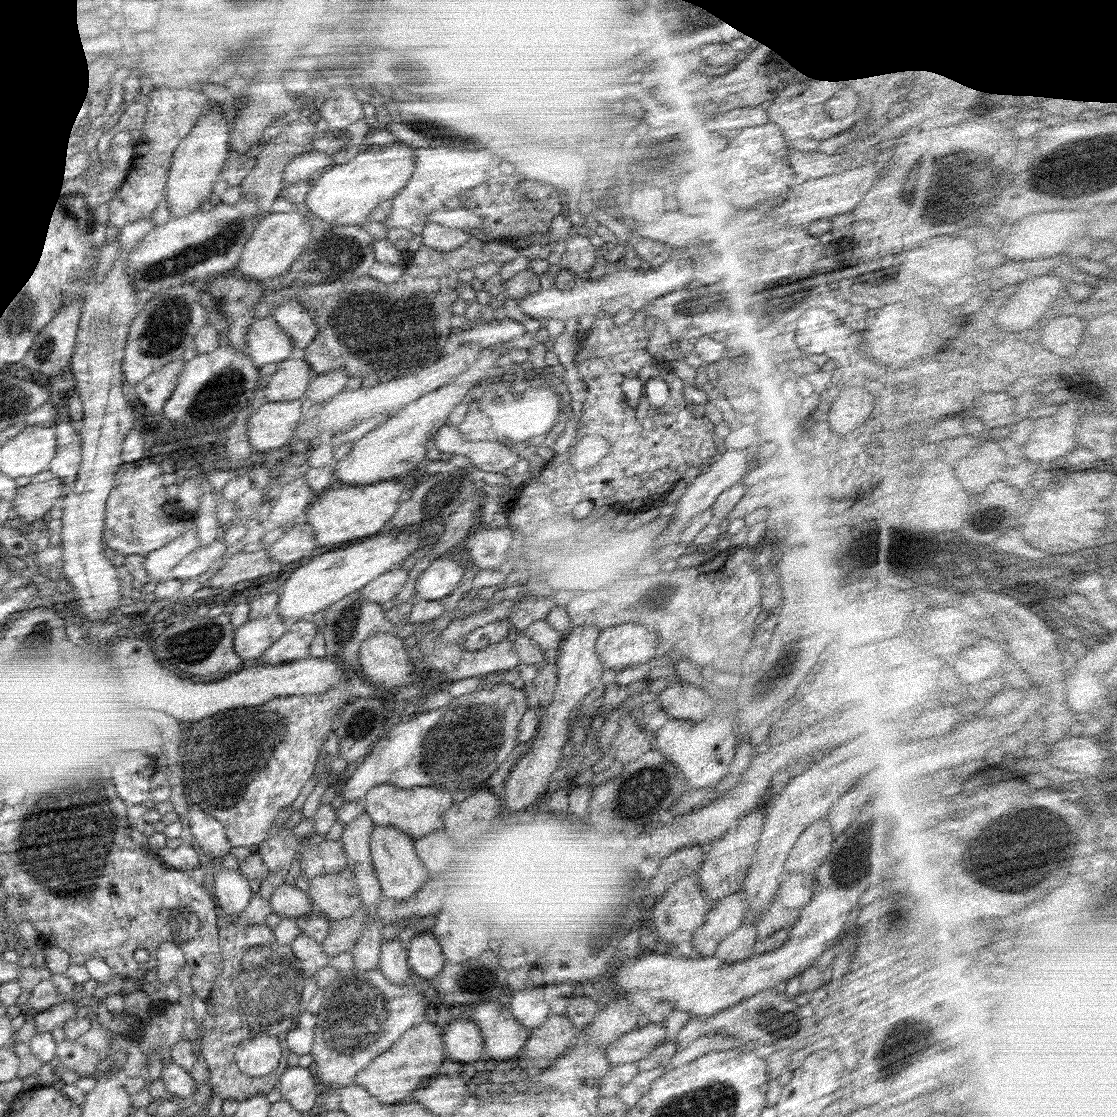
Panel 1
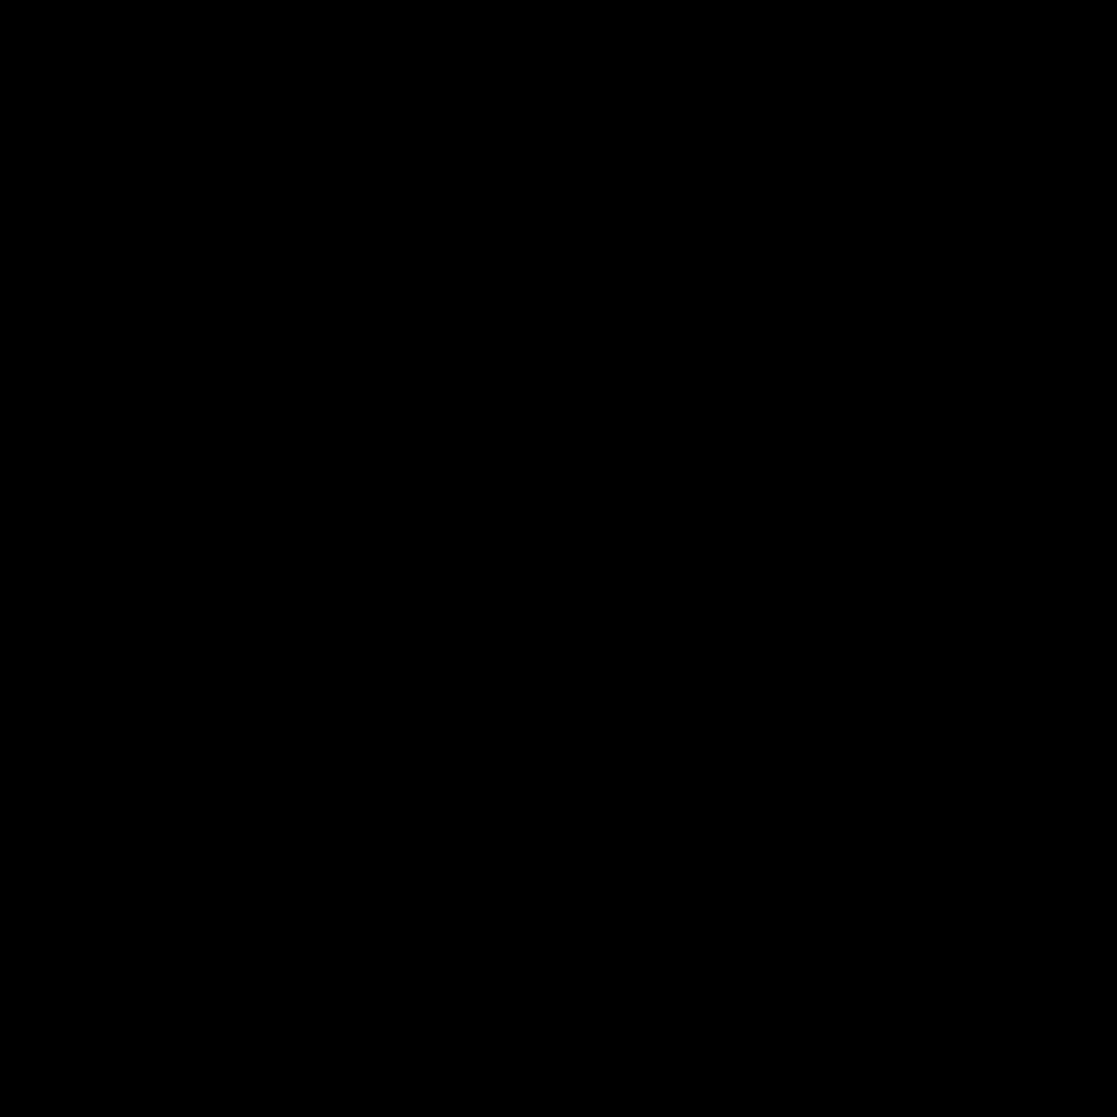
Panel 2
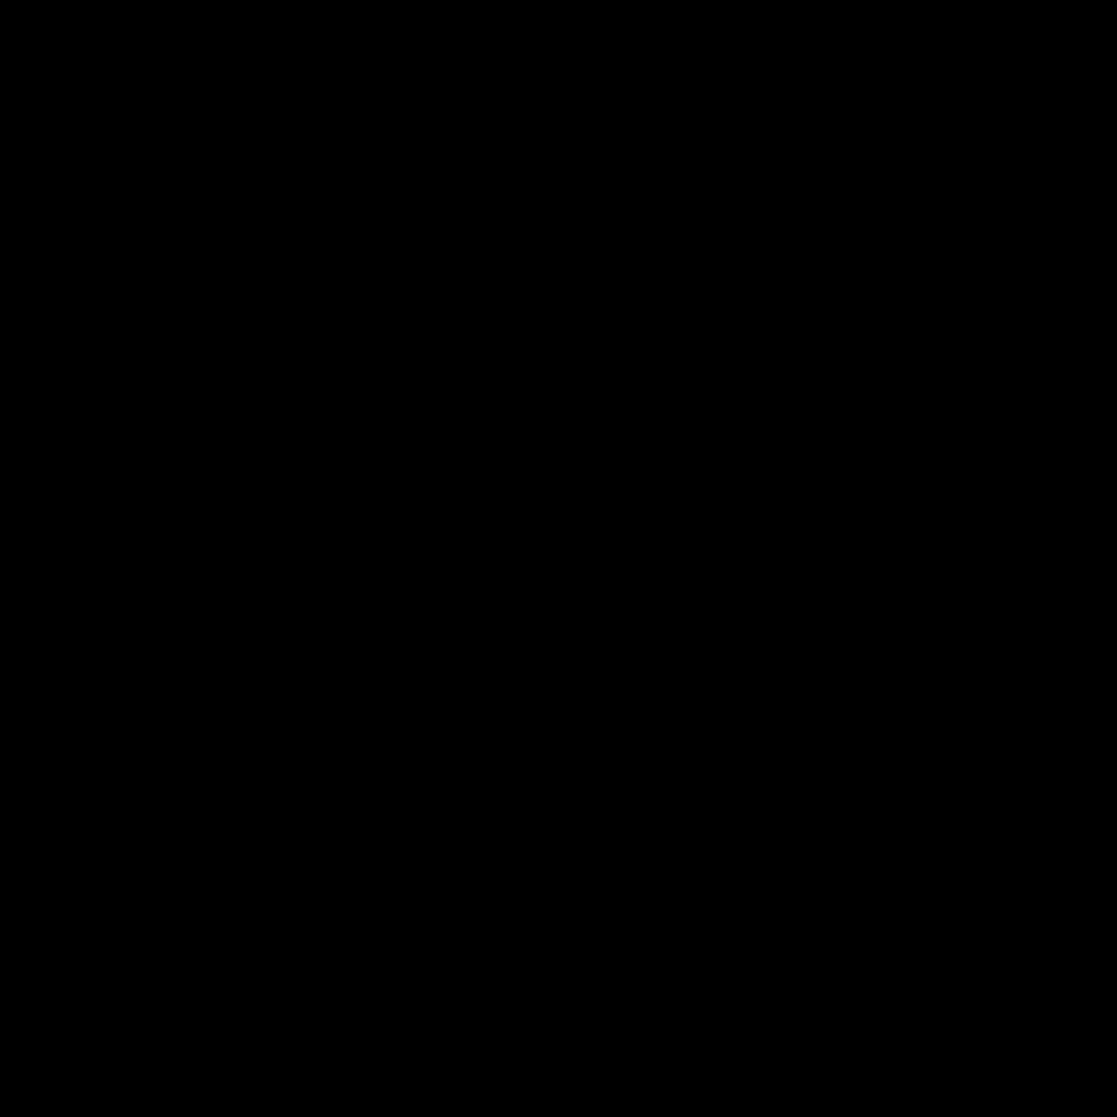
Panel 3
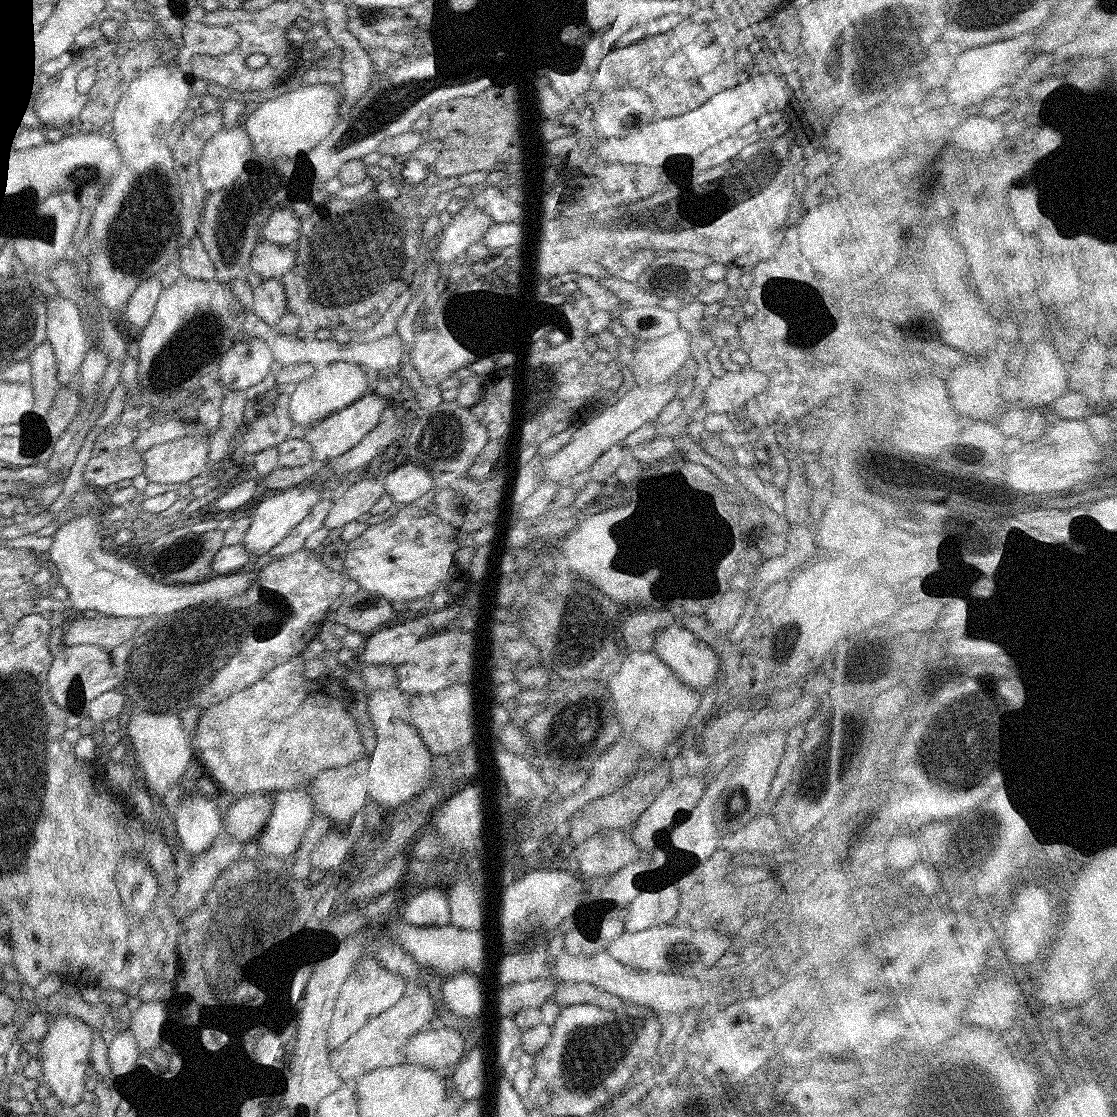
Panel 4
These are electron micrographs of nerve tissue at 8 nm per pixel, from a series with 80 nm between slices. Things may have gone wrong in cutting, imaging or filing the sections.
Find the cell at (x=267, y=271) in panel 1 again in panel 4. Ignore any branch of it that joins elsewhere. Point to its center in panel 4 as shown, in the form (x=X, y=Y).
(x=226, y=153)

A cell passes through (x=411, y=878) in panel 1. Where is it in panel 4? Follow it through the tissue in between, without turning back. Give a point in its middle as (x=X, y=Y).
(x=393, y=764)

